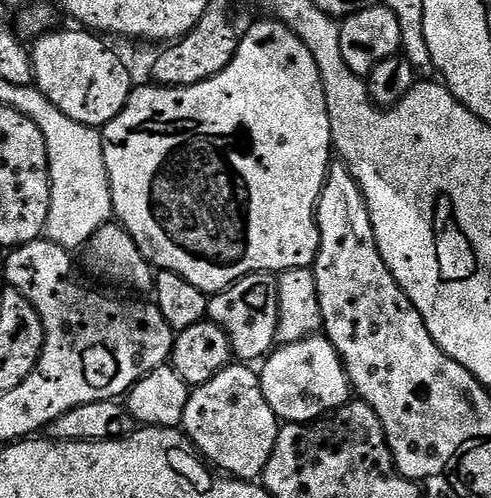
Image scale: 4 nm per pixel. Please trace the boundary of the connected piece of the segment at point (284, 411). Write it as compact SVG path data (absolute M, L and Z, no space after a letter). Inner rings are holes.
M321 334L287 343L271 351L261 364L260 378L264 397L283 424L313 423L352 399L350 378L340 353Z

